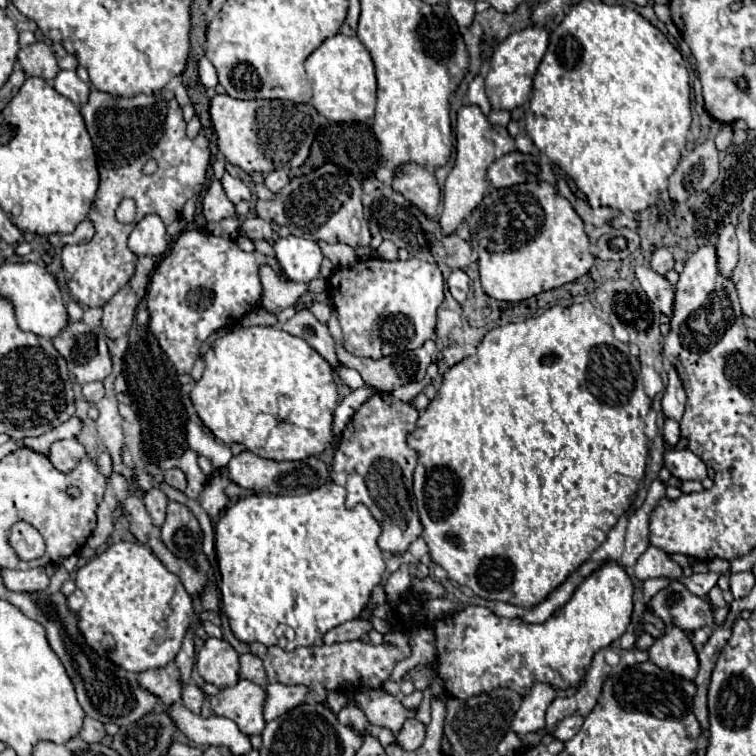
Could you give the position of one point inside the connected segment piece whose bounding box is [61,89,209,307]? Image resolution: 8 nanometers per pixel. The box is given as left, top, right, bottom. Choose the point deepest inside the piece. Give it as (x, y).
(127, 131)

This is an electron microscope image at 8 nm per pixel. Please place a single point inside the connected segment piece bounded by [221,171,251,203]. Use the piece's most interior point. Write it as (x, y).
(236, 190)

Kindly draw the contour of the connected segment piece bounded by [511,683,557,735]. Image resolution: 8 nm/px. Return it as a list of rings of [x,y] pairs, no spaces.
[[[537,683],[527,697],[523,697],[523,703],[519,711],[513,715],[511,731],[517,735],[527,735],[531,731],[539,731],[545,727],[545,711],[549,703],[557,697],[557,691],[547,683]]]

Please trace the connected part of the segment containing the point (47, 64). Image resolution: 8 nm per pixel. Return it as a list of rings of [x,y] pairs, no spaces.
[[[37,41],[37,43],[21,49],[19,63],[27,75],[35,75],[45,81],[53,81],[55,75],[59,73],[57,59],[55,59],[53,51],[49,49],[49,45],[43,41]]]

